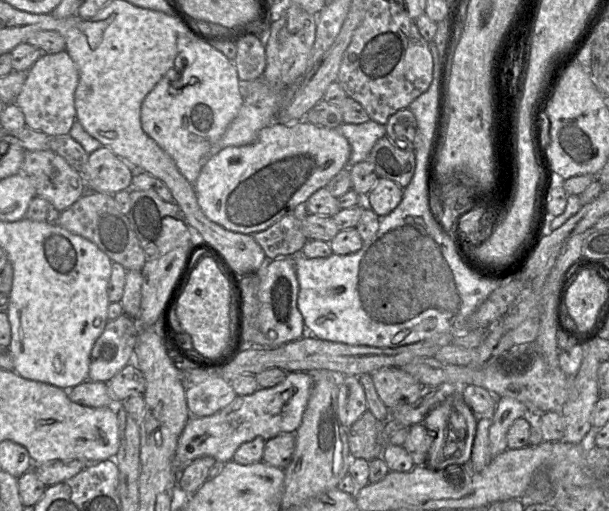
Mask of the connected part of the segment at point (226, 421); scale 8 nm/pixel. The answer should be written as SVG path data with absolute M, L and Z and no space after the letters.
M288 372L285 379L271 388L259 388L251 395L236 396L226 407L211 416L191 416L177 443L174 456L176 479L194 459L211 456L217 462L232 460L238 447L255 437L265 441L282 433L295 433L302 422L313 386L309 372Z

